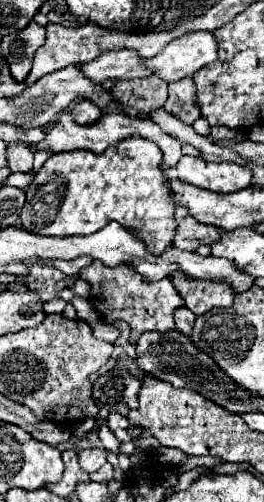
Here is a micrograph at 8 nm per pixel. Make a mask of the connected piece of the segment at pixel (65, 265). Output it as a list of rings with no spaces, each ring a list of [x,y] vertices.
[[[81,256],[81,258],[75,258],[75,260],[69,260],[69,262],[63,262],[63,260],[25,260],[27,266],[35,266],[35,264],[47,264],[47,266],[55,266],[59,268],[63,274],[69,274],[69,276],[77,276],[81,268],[89,266],[93,262],[93,258],[89,256]]]

